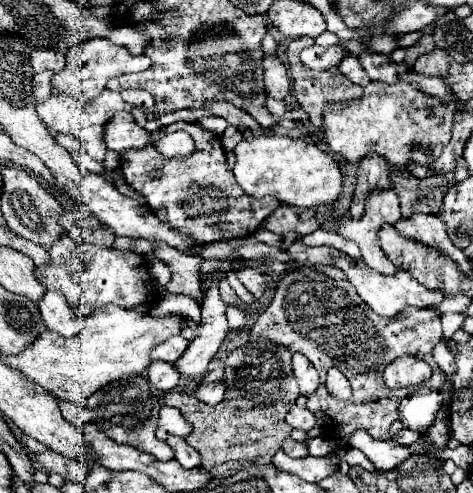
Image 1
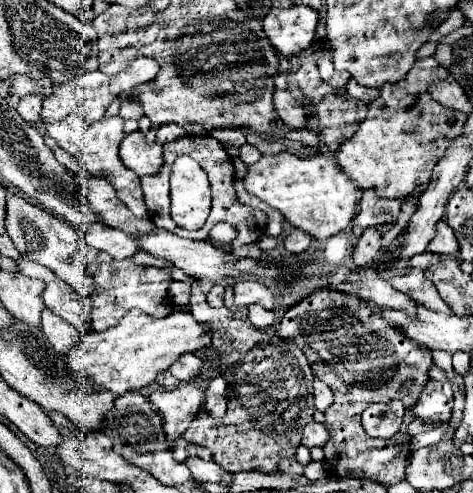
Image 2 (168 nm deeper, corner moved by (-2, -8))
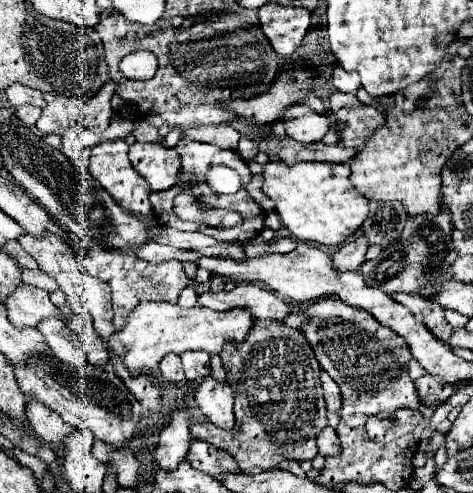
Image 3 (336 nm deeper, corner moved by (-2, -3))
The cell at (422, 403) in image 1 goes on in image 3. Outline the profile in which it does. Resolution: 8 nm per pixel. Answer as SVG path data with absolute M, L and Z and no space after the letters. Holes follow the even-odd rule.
M430 373L416 379L414 385L416 385L416 391L418 391L420 403L424 403L428 407L436 407L440 403L446 403L456 393L454 385L444 383L438 375L430 375Z

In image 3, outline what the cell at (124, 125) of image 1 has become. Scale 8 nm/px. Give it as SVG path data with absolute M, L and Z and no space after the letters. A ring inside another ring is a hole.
M132 143L130 161L134 169L148 181L152 191L164 191L178 181L178 153L160 143Z

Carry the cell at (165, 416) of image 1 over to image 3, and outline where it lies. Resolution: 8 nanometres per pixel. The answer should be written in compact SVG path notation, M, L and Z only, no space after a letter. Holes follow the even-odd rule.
M204 441L190 443L190 451L186 455L186 461L194 469L204 471L212 477L220 477L222 471L238 471L238 465L234 463L234 459L226 451L216 449L214 445L204 443Z

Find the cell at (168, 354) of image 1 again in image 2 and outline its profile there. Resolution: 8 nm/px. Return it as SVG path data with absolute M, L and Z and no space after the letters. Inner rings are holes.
M184 354L180 356L172 366L170 366L170 372L182 380L182 382L188 382L196 376L200 376L202 372L202 360L196 356L196 354Z

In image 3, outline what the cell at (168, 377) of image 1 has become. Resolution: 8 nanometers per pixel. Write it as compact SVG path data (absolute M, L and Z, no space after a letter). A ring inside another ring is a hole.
M174 353L166 355L166 357L160 361L158 369L160 369L162 379L164 379L164 381L168 381L168 383L174 383L174 385L176 385L176 383L184 383L184 381L186 381L186 377L182 375L180 357L178 357L178 355L174 355Z

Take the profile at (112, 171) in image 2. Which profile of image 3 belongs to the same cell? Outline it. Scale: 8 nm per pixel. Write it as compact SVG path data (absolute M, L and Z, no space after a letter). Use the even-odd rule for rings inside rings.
M114 139L114 141L100 141L94 149L92 149L92 165L90 165L90 173L92 177L116 199L118 205L122 205L124 211L128 213L136 213L136 215L152 215L152 205L148 201L150 195L150 187L148 183L142 179L142 175L138 175L128 159L128 143L124 139Z

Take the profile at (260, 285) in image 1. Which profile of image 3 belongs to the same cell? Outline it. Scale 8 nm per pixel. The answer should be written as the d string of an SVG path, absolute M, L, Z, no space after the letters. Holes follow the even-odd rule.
M240 283L232 291L202 293L198 295L198 303L214 311L228 311L242 307L256 319L274 319L274 321L282 321L290 313L290 307L280 295L262 289L260 285L254 283Z

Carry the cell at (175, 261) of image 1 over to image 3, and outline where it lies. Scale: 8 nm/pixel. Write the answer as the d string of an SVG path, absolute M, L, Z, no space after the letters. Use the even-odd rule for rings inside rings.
M258 321L242 345L228 341L220 353L226 379L234 387L234 427L226 433L220 427L192 425L194 439L228 451L242 473L262 473L278 467L282 459L314 459L318 449L314 435L328 425L320 385L320 365L304 335L280 321Z

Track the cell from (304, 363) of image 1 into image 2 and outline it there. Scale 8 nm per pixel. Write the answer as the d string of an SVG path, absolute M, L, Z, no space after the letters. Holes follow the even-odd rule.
M318 378L314 380L314 400L316 400L316 408L322 410L322 412L334 402L334 394L332 394L330 386L324 384L324 382L318 380Z

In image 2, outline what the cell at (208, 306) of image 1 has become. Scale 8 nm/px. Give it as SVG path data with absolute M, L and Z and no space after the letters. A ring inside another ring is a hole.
M184 382L170 392L156 390L150 396L150 402L160 410L164 418L164 434L170 440L168 448L174 448L174 440L178 440L188 430L190 422L202 406L202 388L196 382Z

